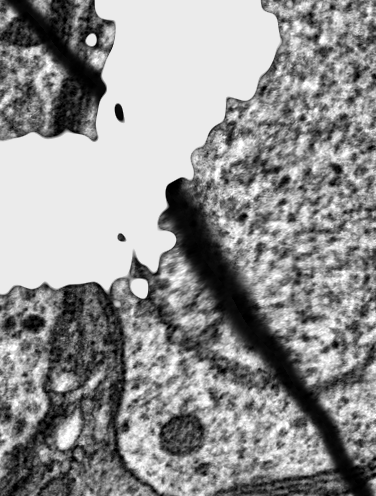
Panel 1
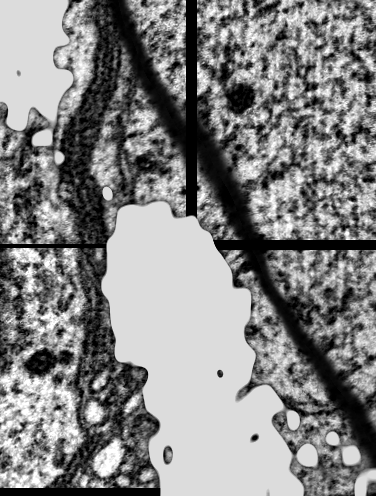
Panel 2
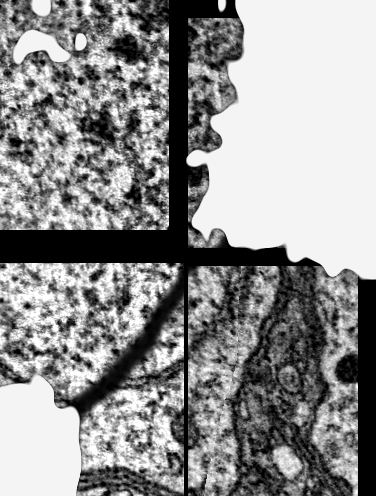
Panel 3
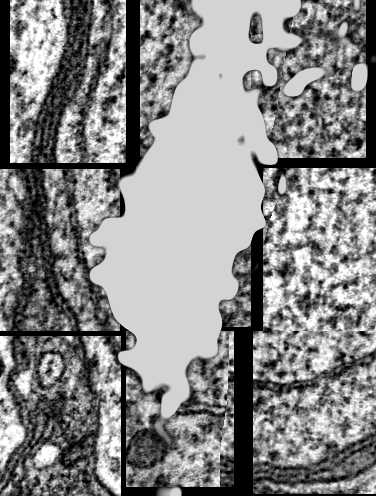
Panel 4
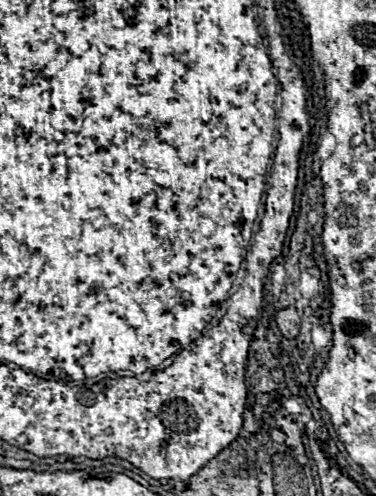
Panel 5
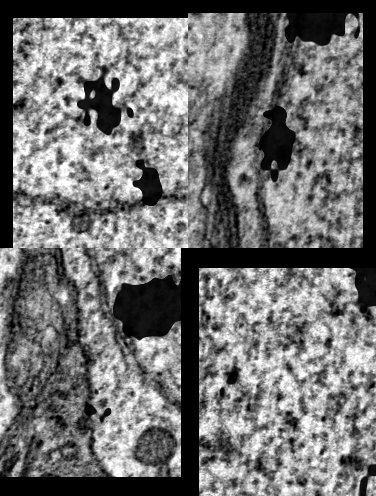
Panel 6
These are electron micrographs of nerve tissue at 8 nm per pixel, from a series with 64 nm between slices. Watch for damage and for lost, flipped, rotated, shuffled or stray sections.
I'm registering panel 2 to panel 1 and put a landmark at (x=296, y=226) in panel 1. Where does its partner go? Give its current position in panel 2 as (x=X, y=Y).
(x=341, y=220)

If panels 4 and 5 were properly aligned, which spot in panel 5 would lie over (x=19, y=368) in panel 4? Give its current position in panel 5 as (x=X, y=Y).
(x=319, y=325)

